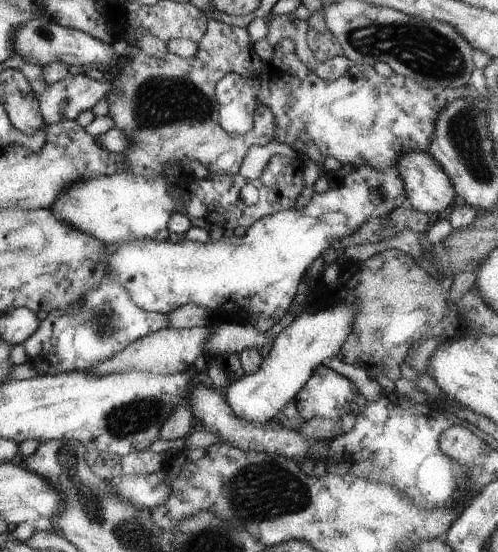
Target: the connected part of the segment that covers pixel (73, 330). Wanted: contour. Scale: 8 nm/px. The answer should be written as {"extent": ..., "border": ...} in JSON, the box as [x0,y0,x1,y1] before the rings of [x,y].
{"extent":[22,276,167,375],"border":[[[103,276],[99,286],[88,292],[81,303],[71,305],[68,311],[49,311],[47,318],[40,321],[36,331],[22,343],[28,356],[28,362],[39,369],[41,375],[58,375],[75,370],[87,372],[90,366],[107,360],[124,349],[130,342],[167,326],[167,315],[139,308],[136,304],[133,304],[125,287],[122,287],[113,279]]]}

